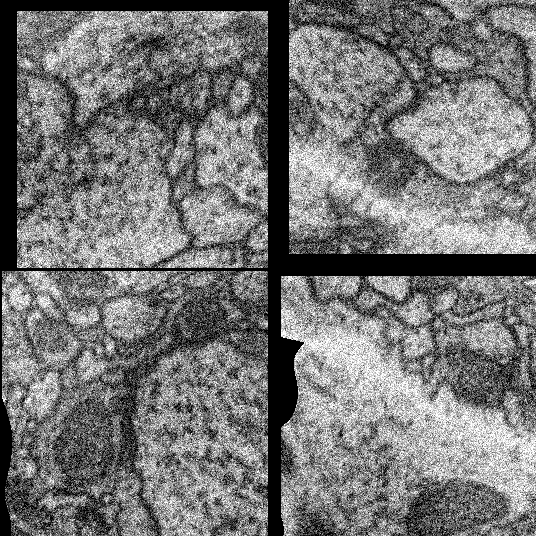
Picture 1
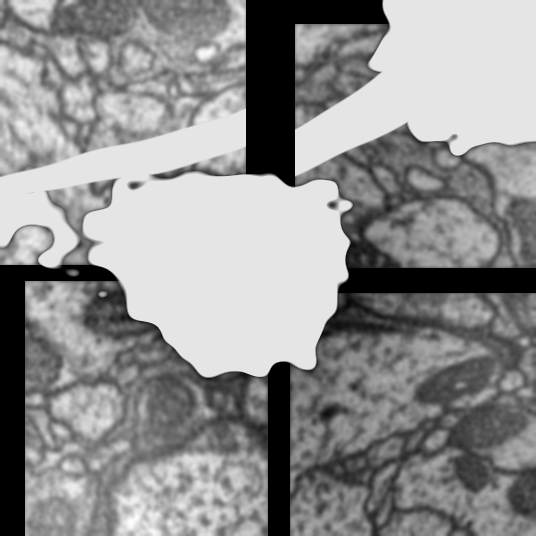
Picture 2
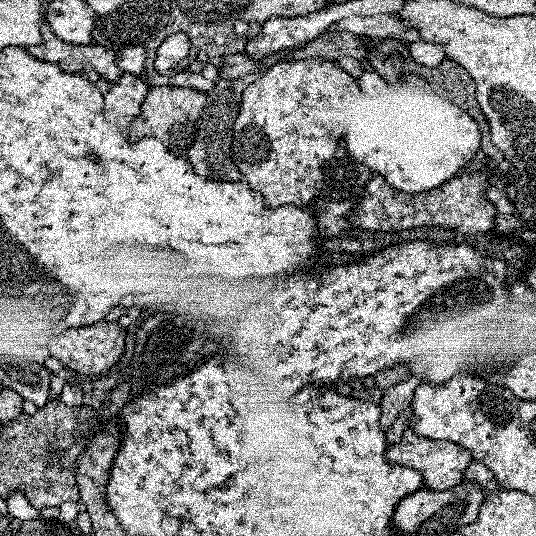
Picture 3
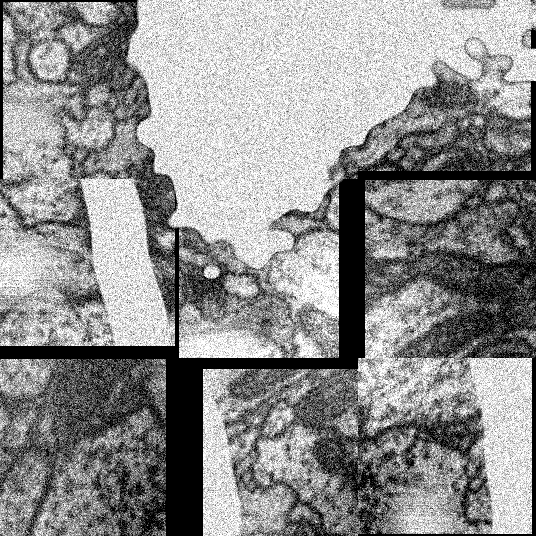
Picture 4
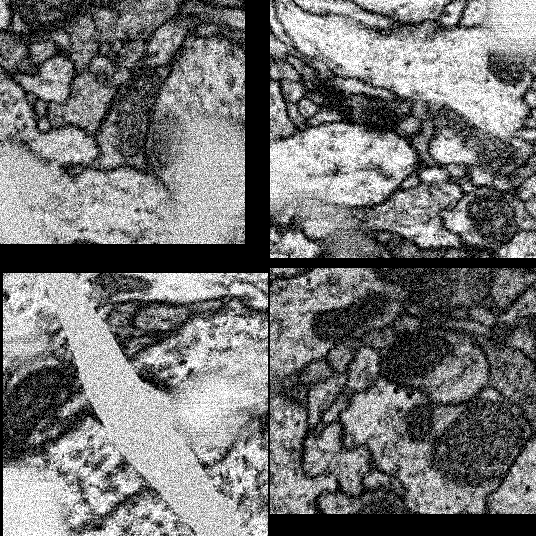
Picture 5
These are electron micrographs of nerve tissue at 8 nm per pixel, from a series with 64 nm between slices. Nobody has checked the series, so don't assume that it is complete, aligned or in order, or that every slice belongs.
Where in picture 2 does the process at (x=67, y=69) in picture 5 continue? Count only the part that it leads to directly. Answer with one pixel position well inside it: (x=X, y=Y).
(x=75, y=99)

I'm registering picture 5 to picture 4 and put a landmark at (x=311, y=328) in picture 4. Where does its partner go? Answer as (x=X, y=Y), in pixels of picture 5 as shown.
(x=450, y=127)

